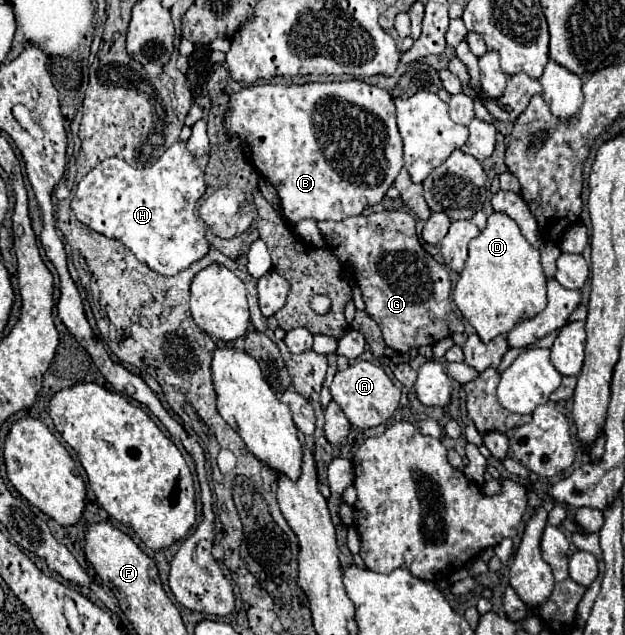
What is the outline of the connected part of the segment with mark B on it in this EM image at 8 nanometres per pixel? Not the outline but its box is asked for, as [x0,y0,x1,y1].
[225,79,403,227]

